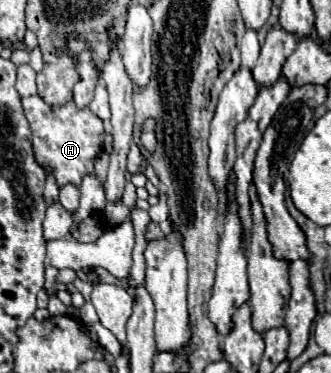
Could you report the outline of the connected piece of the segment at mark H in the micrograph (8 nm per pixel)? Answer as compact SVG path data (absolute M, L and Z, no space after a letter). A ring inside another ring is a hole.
M40 96L22 98L22 106L34 132L32 146L34 146L38 164L54 168L58 186L64 186L68 182L80 186L80 180L84 178L84 174L94 172L94 158L102 152L102 146L100 146L104 138L102 120L96 118L88 108L78 110L74 102L68 102L62 108L52 108Z

